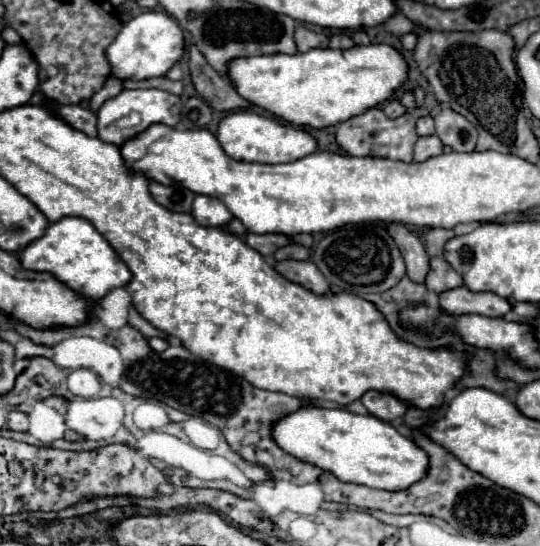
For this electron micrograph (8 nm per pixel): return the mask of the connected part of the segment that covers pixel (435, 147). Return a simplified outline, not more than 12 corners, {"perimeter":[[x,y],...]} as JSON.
{"perimeter":[[436,135],[418,137],[414,161],[442,155],[444,145]]}

